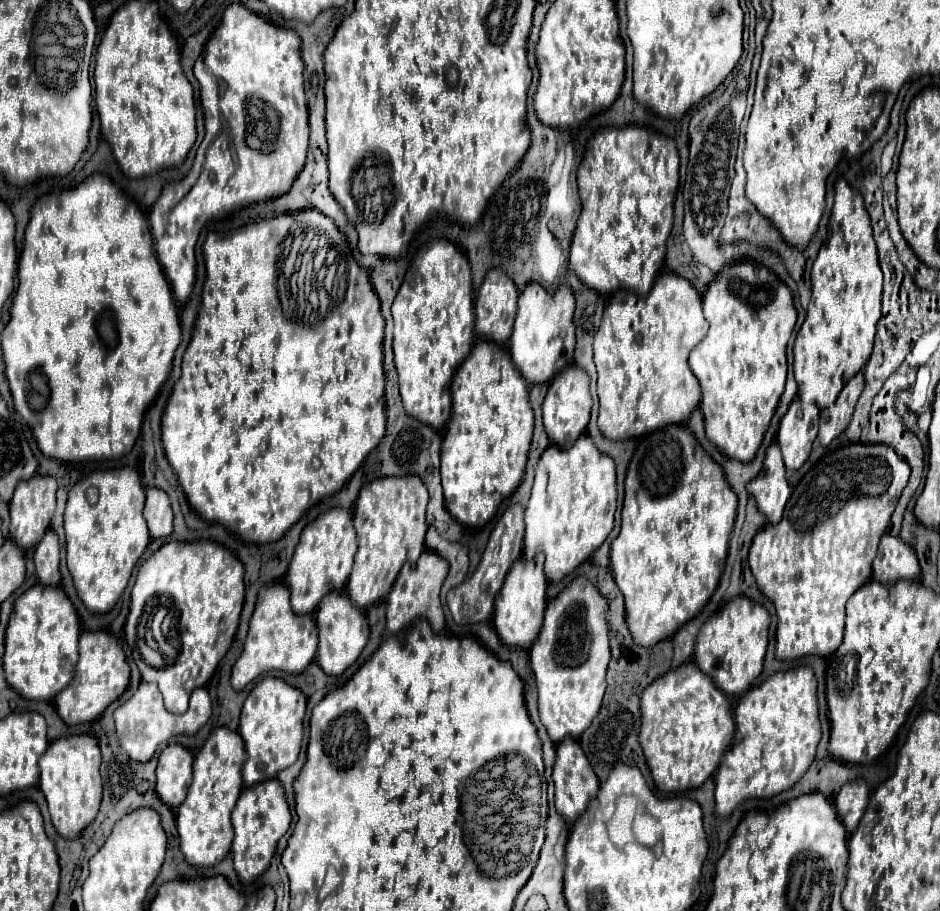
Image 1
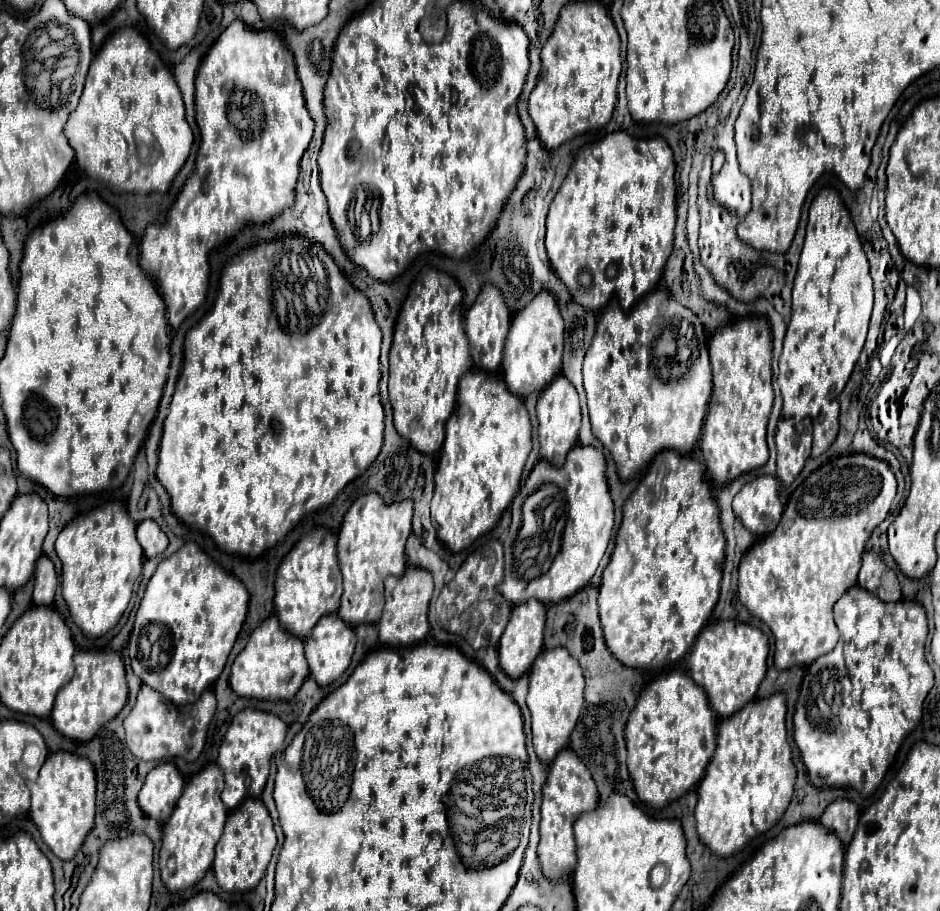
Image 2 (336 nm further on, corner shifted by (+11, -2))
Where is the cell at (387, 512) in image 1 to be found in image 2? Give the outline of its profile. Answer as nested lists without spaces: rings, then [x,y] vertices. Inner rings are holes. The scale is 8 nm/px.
[[[370,492],[360,496],[344,514],[338,532],[338,562],[344,578],[344,592],[338,616],[342,616],[346,624],[376,624],[380,620],[386,578],[400,576],[406,570],[404,544],[406,538],[412,534],[412,512],[414,504],[410,500],[382,504],[382,498]]]

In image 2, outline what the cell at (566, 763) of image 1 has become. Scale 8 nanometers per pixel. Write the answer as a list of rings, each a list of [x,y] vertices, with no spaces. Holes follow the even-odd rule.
[[[564,748],[562,752],[558,752],[554,762],[550,764],[542,794],[544,794],[544,800],[542,800],[538,858],[540,858],[542,872],[550,880],[560,880],[564,876],[570,876],[576,866],[576,844],[574,844],[572,822],[578,814],[596,808],[598,790],[588,768],[582,764],[582,760],[570,748]]]

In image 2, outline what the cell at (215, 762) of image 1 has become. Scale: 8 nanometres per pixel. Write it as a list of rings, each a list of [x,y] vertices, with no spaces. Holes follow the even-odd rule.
[[[208,764],[186,784],[170,820],[164,824],[164,838],[158,864],[162,882],[170,892],[190,888],[210,870],[214,860],[214,848],[222,836],[222,828],[228,816],[228,808],[220,800],[224,786],[226,784],[222,768],[218,768],[216,764]]]

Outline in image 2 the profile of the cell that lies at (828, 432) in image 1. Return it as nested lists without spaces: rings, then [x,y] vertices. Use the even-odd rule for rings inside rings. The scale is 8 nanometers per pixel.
[[[832,400],[820,412],[820,416],[814,420],[814,444],[812,444],[814,458],[824,454],[830,448],[830,444],[836,440],[836,436],[838,436],[838,410],[840,410],[838,400]]]

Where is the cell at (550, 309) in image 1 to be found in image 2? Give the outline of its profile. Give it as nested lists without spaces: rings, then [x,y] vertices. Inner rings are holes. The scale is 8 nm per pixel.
[[[538,292],[536,298],[516,312],[510,324],[510,332],[506,338],[502,370],[504,382],[516,396],[528,396],[532,392],[540,392],[554,380],[562,366],[562,350],[564,350],[564,322],[552,292]]]

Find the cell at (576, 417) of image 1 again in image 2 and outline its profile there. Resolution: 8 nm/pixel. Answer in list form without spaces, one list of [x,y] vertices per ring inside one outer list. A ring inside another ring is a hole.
[[[556,376],[538,396],[536,404],[536,416],[540,422],[540,456],[548,460],[552,466],[562,466],[566,460],[568,450],[578,442],[578,430],[580,430],[580,402],[578,392],[570,384],[566,376]]]

